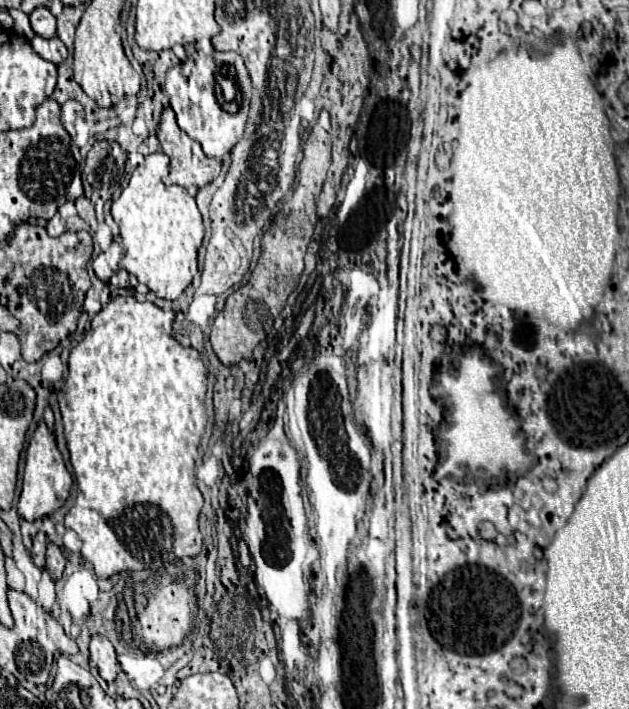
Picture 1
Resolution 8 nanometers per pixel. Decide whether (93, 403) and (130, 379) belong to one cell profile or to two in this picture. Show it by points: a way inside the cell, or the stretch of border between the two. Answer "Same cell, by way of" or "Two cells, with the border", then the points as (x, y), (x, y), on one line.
Same cell, by way of (104, 394), (115, 388)

